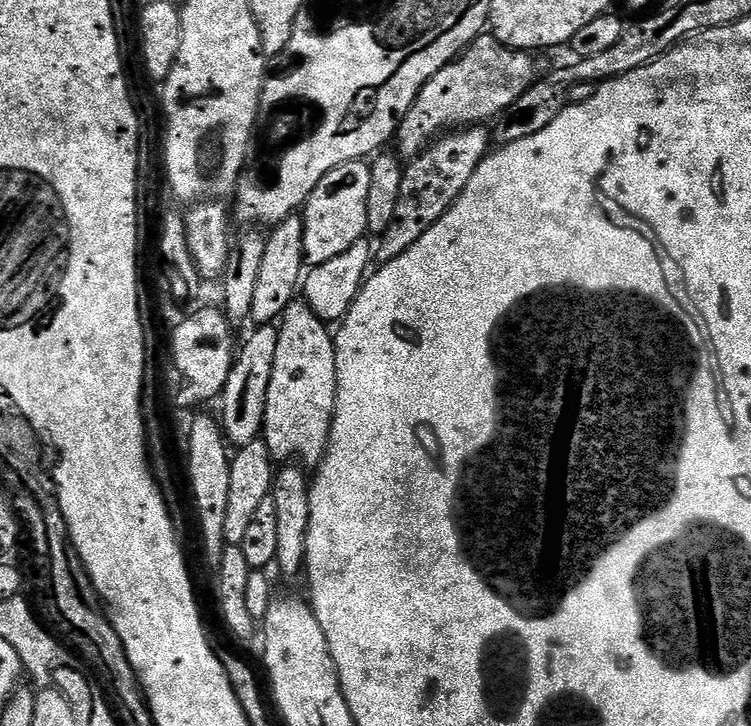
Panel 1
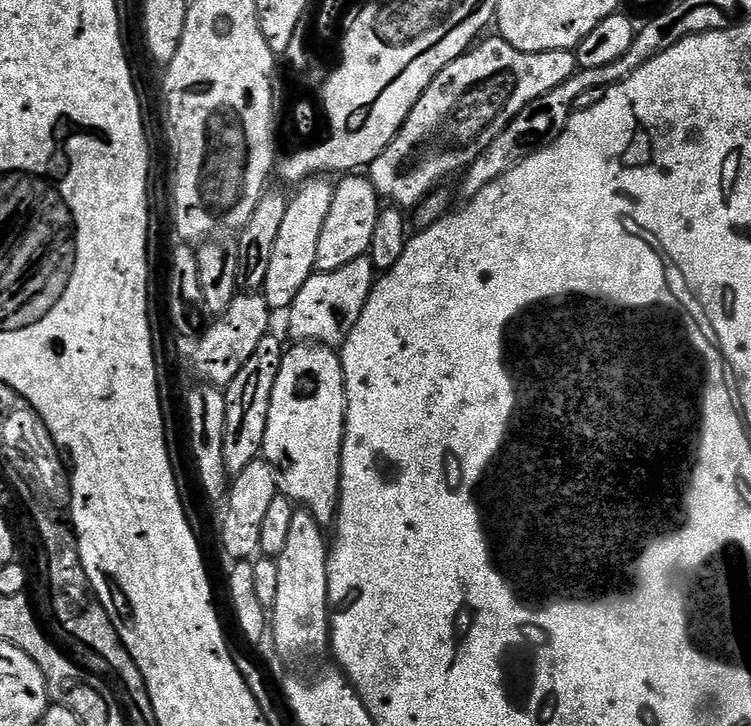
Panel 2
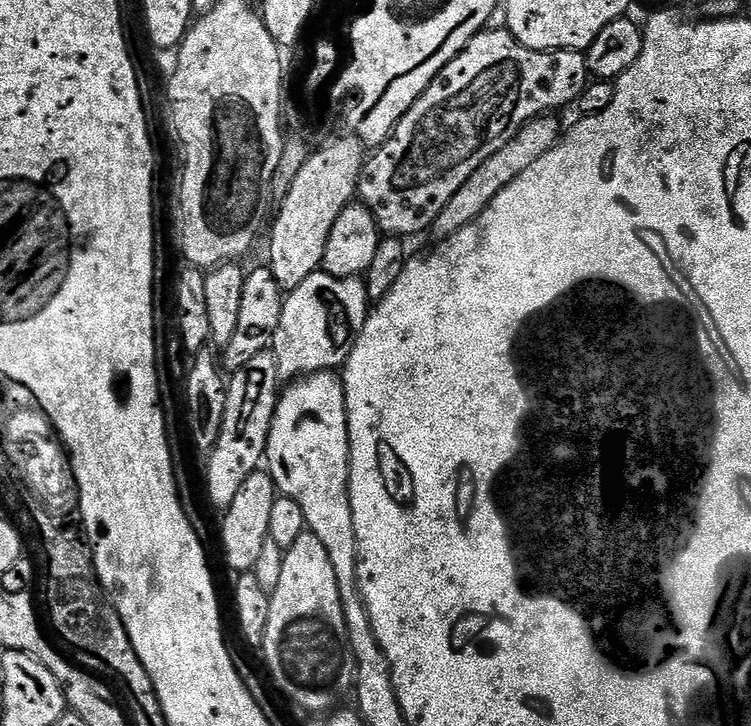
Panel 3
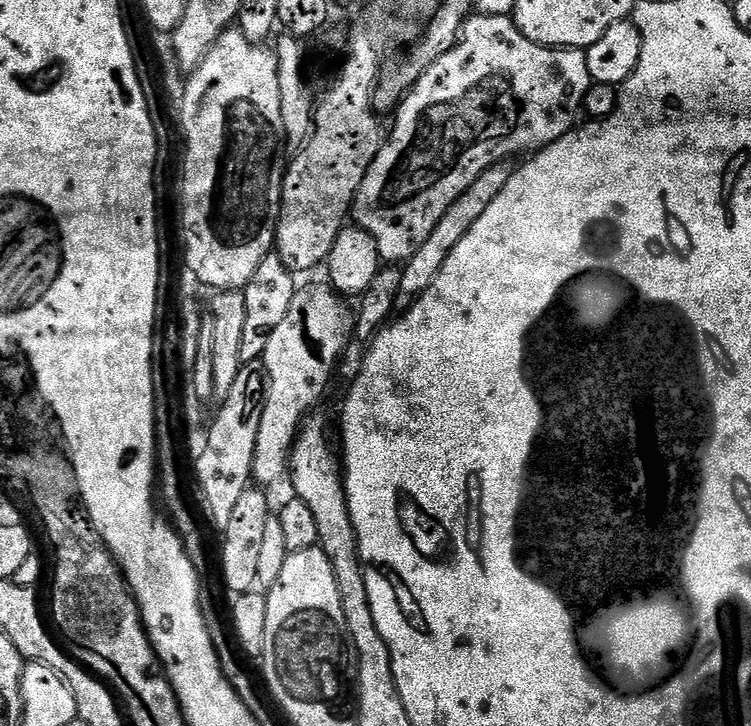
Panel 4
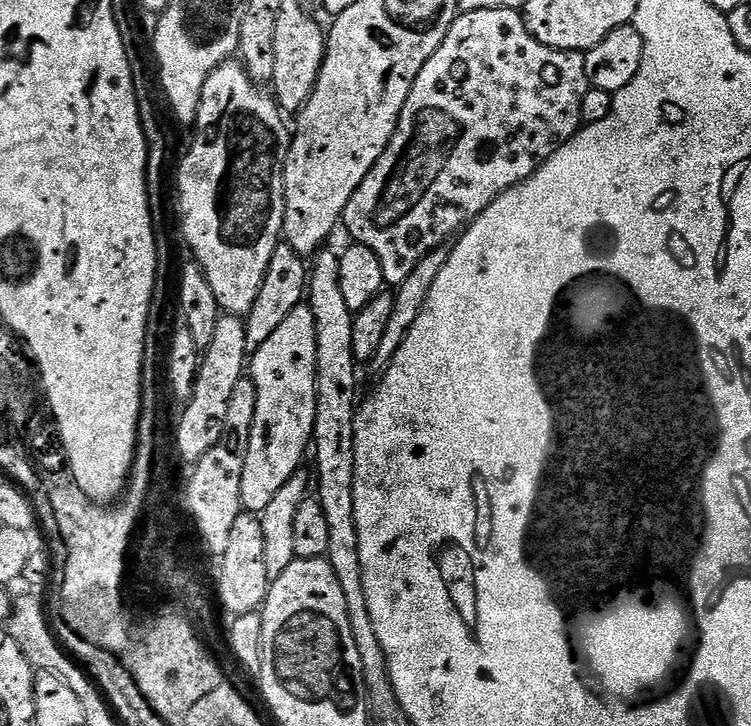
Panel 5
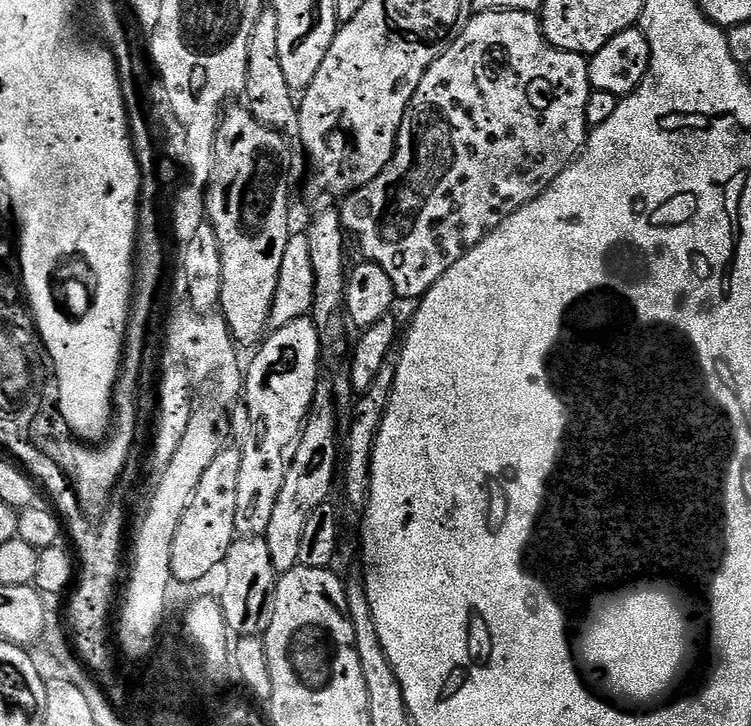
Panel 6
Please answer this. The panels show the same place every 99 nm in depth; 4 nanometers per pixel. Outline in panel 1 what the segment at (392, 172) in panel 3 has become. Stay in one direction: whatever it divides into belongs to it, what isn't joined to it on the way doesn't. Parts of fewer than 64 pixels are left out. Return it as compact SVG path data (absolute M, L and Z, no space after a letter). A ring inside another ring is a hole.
M491 34L477 36L464 49L459 58L453 60L442 70L438 70L438 74L434 74L424 83L422 90L416 95L416 101L400 122L398 141L400 140L401 150L399 149L399 151L405 157L408 155L408 158L415 158L428 147L431 141L449 130L463 130L469 126L480 126L488 122L484 120L494 119L493 121L495 121L497 118L503 117L504 113L508 111L508 107L514 102L518 102L518 98L522 98L522 94L526 94L526 90L530 90L530 86L538 79L536 64L528 56L531 55L527 51L519 48L507 48L503 42Z

